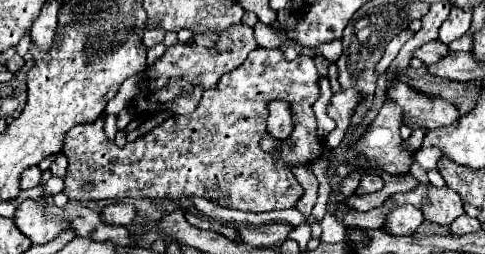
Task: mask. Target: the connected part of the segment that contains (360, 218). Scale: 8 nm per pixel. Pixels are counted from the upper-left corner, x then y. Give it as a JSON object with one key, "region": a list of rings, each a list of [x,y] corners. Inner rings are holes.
{"region":[[[383,204],[379,208],[369,210],[369,212],[347,212],[343,218],[343,224],[345,226],[361,226],[361,228],[383,228],[389,208],[393,208],[393,206]]]}

